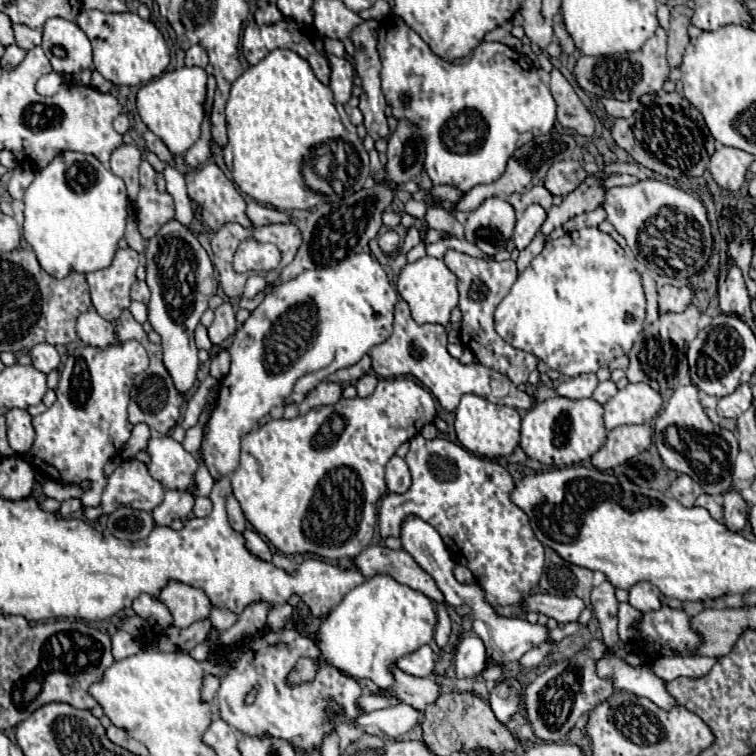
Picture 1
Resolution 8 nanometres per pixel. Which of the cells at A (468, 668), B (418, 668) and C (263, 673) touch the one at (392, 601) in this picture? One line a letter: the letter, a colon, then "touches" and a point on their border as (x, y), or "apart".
A: apart
B: touches (412, 652)
C: touches (318, 668)

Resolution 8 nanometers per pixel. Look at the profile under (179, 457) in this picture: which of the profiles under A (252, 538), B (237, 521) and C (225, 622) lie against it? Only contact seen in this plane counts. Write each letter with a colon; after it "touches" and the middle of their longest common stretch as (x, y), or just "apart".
A: apart
B: apart
C: apart

